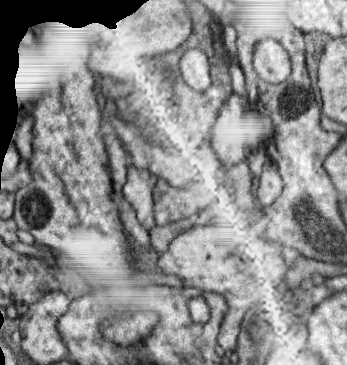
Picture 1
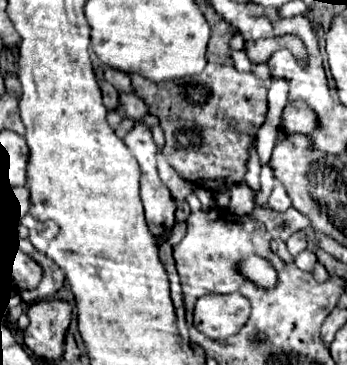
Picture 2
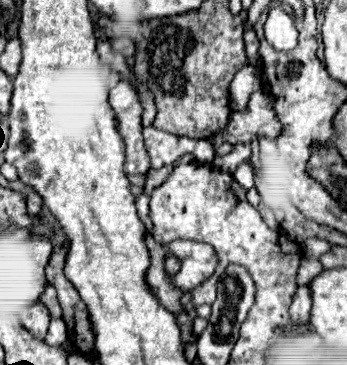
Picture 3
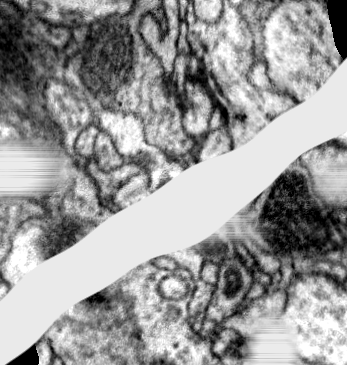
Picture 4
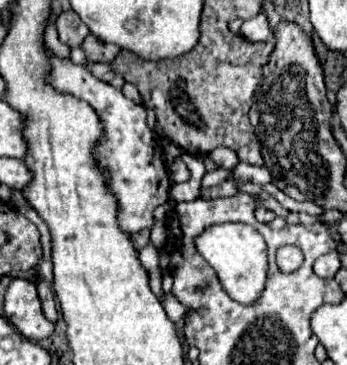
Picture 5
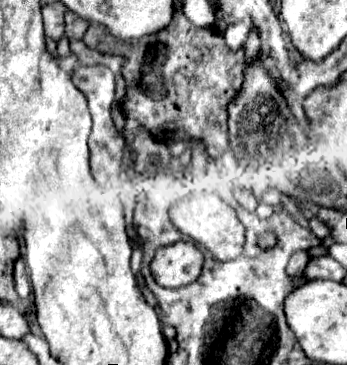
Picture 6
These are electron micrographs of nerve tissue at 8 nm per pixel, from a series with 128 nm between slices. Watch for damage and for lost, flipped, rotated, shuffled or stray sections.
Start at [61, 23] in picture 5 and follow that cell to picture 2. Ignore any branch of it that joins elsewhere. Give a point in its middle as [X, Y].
[110, 94]

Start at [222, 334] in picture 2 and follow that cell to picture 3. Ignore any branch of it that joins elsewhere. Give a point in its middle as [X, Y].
[199, 261]

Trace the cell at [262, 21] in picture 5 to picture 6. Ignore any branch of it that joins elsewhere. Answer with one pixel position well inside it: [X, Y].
[236, 36]

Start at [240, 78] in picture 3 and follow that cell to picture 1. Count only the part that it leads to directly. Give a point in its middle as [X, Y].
[237, 75]

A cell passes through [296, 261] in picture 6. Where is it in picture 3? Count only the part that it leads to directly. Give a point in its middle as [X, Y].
[300, 313]

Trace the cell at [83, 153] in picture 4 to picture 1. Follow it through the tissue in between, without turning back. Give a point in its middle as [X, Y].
[138, 191]

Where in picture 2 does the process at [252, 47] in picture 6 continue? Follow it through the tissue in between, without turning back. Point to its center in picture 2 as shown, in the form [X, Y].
[298, 119]

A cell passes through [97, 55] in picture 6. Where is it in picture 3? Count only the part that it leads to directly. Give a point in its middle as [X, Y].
[124, 45]

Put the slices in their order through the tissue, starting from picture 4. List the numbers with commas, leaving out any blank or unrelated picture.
4, 1, 3, 2, 6, 5

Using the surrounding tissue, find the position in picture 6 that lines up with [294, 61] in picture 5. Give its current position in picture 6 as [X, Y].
[271, 50]

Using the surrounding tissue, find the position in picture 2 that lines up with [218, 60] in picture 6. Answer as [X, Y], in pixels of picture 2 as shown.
[266, 102]

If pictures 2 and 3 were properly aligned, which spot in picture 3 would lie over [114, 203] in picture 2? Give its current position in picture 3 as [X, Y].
[101, 147]

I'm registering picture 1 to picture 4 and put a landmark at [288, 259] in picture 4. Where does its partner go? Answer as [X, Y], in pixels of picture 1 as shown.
[308, 271]

